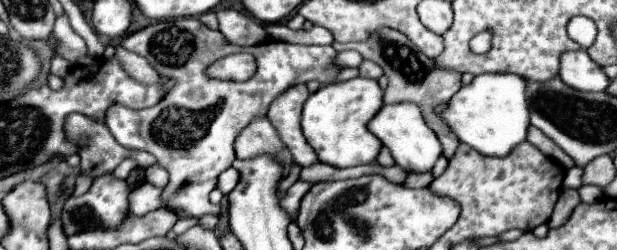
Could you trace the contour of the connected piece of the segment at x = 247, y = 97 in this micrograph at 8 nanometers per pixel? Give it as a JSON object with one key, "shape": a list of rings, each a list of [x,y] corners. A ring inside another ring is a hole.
{"shape":[[[180,18],[168,22],[150,24],[122,40],[126,50],[136,52],[148,60],[148,64],[164,78],[174,80],[174,86],[164,98],[146,110],[132,110],[122,104],[114,104],[106,112],[106,126],[110,132],[146,132],[150,152],[158,152],[158,164],[166,166],[170,184],[162,192],[166,210],[186,210],[200,218],[204,214],[220,216],[222,208],[210,204],[208,194],[216,188],[216,176],[232,166],[234,142],[238,134],[260,116],[266,116],[268,106],[276,96],[300,82],[332,82],[338,74],[334,66],[332,46],[302,46],[288,42],[262,42],[248,48],[240,48],[224,40],[220,30],[210,30],[198,18]],[[250,52],[256,58],[258,70],[246,82],[216,80],[206,76],[206,68],[218,58]]]}

